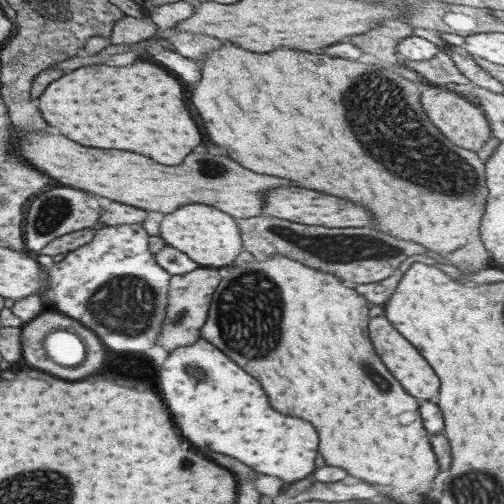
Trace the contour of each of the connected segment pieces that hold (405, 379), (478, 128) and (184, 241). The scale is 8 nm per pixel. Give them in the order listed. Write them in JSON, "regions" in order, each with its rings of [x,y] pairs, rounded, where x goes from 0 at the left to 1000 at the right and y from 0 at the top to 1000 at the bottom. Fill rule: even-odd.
{"regions":[[[[758,625],[738,631],[730,651],[734,651],[734,675],[738,675],[750,706],[758,710],[766,730],[778,738],[778,746],[794,754],[794,762],[806,770],[806,778],[813,778],[829,794],[857,794],[865,786],[865,774],[873,770],[873,754],[861,742],[861,734],[853,730],[853,722],[829,702],[829,694],[810,675],[802,675],[798,663],[790,663],[790,655]]],[[[849,167],[849,173],[835,187],[833,206],[857,246],[905,290],[948,302],[976,270],[978,258],[972,242],[954,212],[881,171]]],[[[373,405],[341,425],[329,425],[317,444],[317,468],[341,492],[367,500],[397,530],[425,534],[460,526],[484,488],[466,433],[409,405]]]]}

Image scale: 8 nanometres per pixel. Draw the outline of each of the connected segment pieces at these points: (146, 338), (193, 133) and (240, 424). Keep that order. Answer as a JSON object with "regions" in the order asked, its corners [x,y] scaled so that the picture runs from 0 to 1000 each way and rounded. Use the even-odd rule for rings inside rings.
{"regions":[[[[250,444],[250,448],[194,454],[177,484],[133,500],[133,508],[97,528],[91,542],[91,575],[107,583],[107,615],[123,615],[123,623],[175,647],[183,659],[194,663],[194,671],[214,690],[234,698],[258,694],[284,702],[286,694],[310,685],[333,605],[329,583],[339,544],[325,540],[325,532],[302,508],[294,492],[294,464],[282,448]]],[[[294,123],[246,135],[155,135],[87,179],[79,222],[99,250],[163,290],[258,298],[325,329],[357,325],[401,282],[401,266],[365,206],[361,167]]],[[[409,675],[337,698],[313,750],[321,794],[361,861],[389,885],[468,909],[516,940],[587,956],[623,937],[631,861],[623,845],[536,810],[512,754]]]]}

